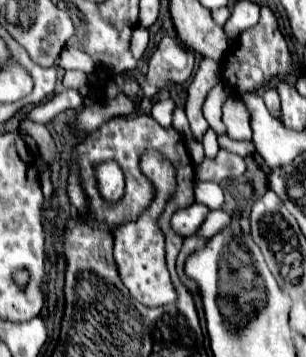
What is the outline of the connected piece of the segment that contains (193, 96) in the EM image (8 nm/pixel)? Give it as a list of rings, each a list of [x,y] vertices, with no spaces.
[[[201,59],[197,73],[191,79],[191,85],[187,89],[187,103],[185,103],[185,113],[191,125],[193,135],[197,137],[197,141],[201,141],[203,133],[207,131],[209,123],[205,121],[203,113],[201,113],[201,105],[205,101],[205,95],[219,83],[221,79],[221,67],[217,61],[213,59]]]

